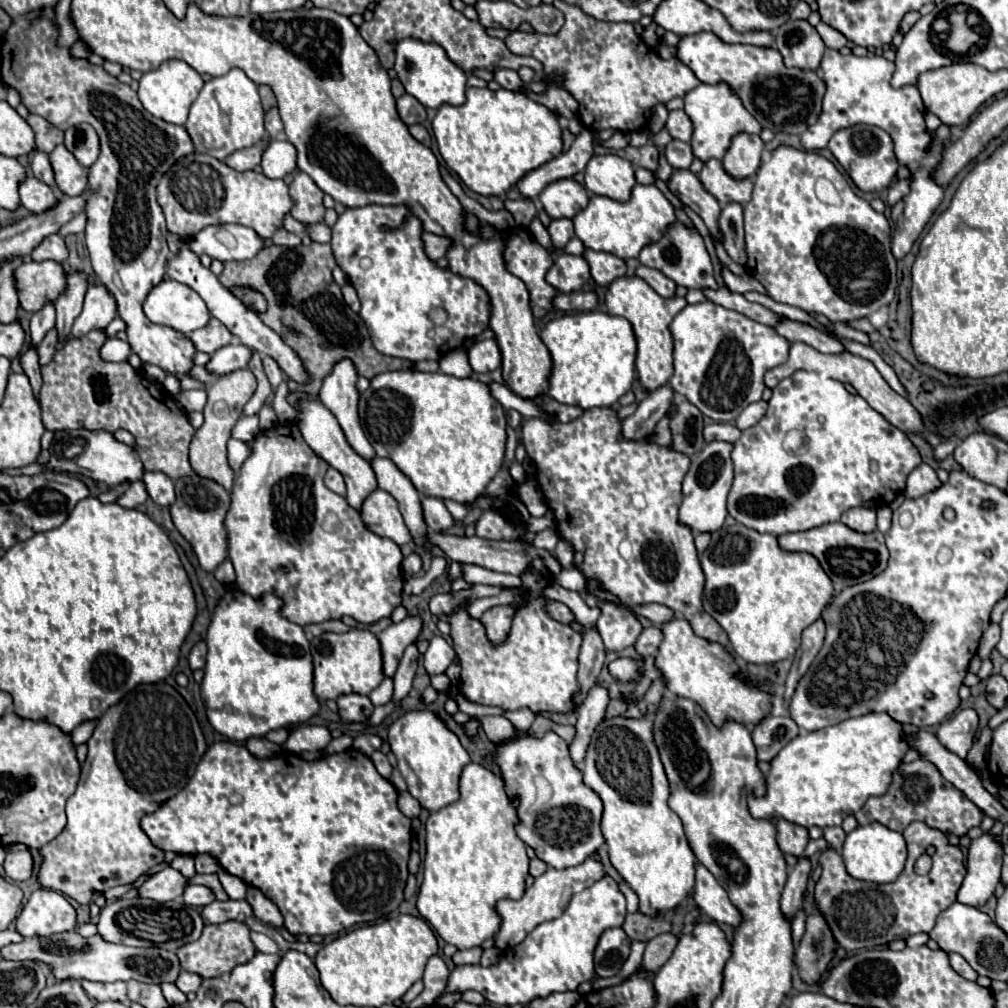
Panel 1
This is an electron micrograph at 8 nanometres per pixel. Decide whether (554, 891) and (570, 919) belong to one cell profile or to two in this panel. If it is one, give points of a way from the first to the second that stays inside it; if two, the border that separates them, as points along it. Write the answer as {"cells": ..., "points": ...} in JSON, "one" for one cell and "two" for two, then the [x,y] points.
{"cells":"two","points":[[532,932],[540,923],[560,917],[564,910],[566,910],[566,907],[568,907],[575,892],[583,891],[595,883]]}

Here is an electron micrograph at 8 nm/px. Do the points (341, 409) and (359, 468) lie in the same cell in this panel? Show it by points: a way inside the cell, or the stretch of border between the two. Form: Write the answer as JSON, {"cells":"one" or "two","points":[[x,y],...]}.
{"cells":"two","points":[[319,400],[338,420],[348,445],[362,459],[370,462]]}

